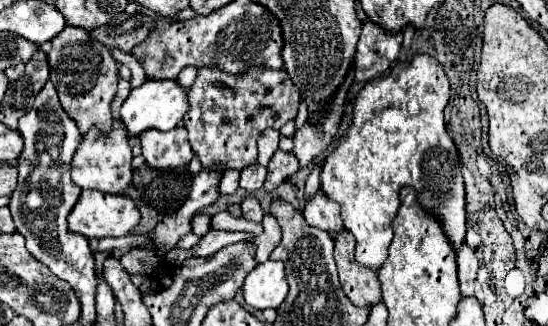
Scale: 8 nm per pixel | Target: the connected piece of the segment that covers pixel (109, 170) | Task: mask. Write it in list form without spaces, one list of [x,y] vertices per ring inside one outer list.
[[[124,127],[112,129],[108,137],[100,137],[100,133],[88,133],[84,141],[78,145],[78,151],[72,159],[72,181],[82,189],[98,189],[112,195],[124,195],[126,187],[132,183],[132,149],[128,143],[128,137],[124,137]]]

